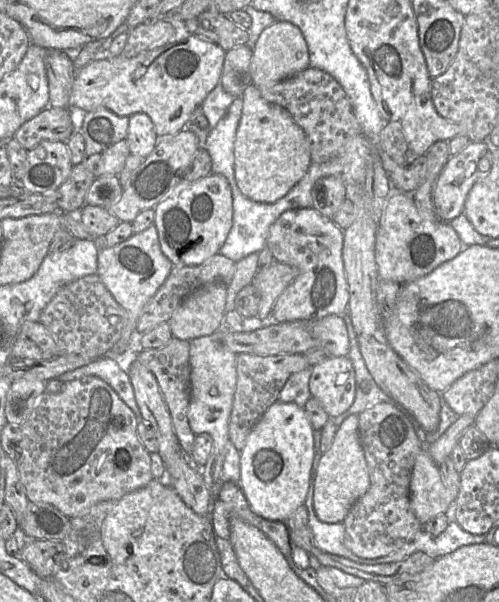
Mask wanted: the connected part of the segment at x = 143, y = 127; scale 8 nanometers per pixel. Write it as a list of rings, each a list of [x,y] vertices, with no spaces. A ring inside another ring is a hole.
[[[135,113],[129,116],[129,128],[126,141],[130,154],[140,158],[147,157],[155,148],[158,134],[147,114]]]

